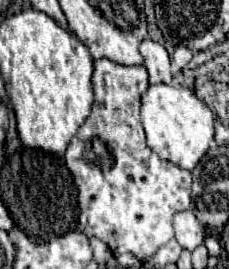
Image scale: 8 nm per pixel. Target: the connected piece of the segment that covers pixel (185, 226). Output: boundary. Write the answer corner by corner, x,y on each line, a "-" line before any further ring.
182,211
174,215
174,231
176,231
176,241
188,249
194,251
198,245
204,241
204,225
196,219
192,211

